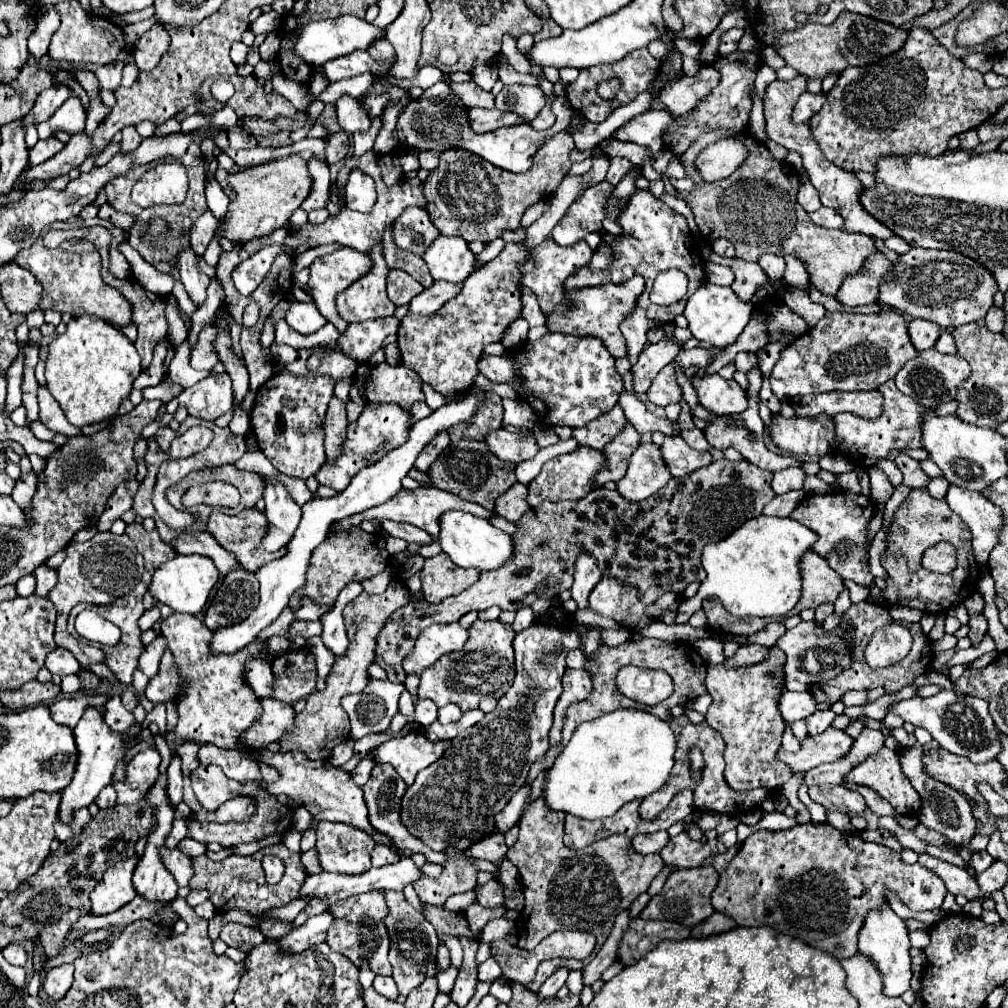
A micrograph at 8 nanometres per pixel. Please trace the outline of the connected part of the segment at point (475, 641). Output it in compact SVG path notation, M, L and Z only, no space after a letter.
M476 620L468 632L470 638L462 650L442 656L438 664L432 664L422 672L418 686L420 698L430 698L438 706L454 702L460 706L462 712L468 712L472 708L478 708L484 696L490 694L498 700L512 686L516 676L514 648L512 648L512 640L516 636L514 628L500 620L490 620L490 622Z

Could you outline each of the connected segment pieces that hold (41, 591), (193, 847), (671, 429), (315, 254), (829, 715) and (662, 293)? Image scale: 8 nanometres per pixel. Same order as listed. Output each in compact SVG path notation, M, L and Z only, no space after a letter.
M46 562L36 568L34 576L36 576L36 582L38 582L36 584L36 594L38 596L48 596L48 592L58 584L58 572L56 570L50 570L46 566Z
M184 838L184 840L180 840L178 848L180 848L184 854L192 856L192 858L202 856L202 854L206 852L206 846L204 846L204 844L200 844L200 842L196 842L196 840L192 840L192 838Z
M622 390L620 398L618 398L618 406L624 410L628 422L636 428L636 432L646 434L646 432L664 432L666 436L674 436L680 434L678 424L664 420L664 418L656 418L646 406L644 402L632 392L632 390Z
M334 243L312 248L304 253L295 255L292 260L292 274L294 275L305 267L310 266L316 258L324 256L325 254L330 254L341 248L342 246L340 244Z
M820 710L820 712L814 712L814 716L806 718L806 726L808 726L808 734L814 736L818 732L824 732L826 728L832 726L836 714L832 710Z
M666 270L654 280L650 300L654 300L654 304L662 304L662 306L674 304L686 294L686 286L688 286L688 280L686 280L684 272Z

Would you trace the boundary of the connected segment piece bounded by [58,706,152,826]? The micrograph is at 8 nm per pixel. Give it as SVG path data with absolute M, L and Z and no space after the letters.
M88 706L78 722L78 726L74 728L74 738L76 738L76 744L78 744L78 768L76 768L76 774L74 774L74 780L70 782L68 788L64 788L62 792L62 802L60 802L60 812L58 812L58 820L68 826L74 818L74 812L80 810L80 808L88 808L98 792L108 786L112 782L112 774L114 774L114 768L116 764L124 758L124 754L132 748L132 746L138 746L142 744L144 740L152 738L152 732L149 728L138 732L138 736L130 738L122 732L114 732L110 730L110 726L106 724L104 720L104 714L96 708L96 706Z

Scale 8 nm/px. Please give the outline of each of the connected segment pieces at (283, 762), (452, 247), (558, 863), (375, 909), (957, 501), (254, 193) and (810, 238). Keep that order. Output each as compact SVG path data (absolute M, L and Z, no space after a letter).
M262 748L258 752L262 752L262 760L270 760L270 764L274 764L276 768L282 768L282 780L278 780L278 784L274 784L274 788L268 790L272 796L286 794L290 798L300 798L300 800L304 800L304 806L310 810L310 814L316 816L318 820L352 824L354 828L370 834L376 844L384 844L394 850L394 842L390 840L390 836L384 836L382 832L378 832L370 824L368 808L362 798L362 788L358 788L352 782L350 774L342 772L340 768L334 768L328 760L306 760L304 752L286 752L286 754L276 752L276 754L272 754L266 748Z
M440 236L422 258L434 280L460 284L476 270L476 254L468 248L468 242L458 236Z
M544 794L530 802L520 820L518 842L510 848L508 860L520 870L522 892L526 906L516 922L518 946L532 950L546 936L556 930L584 930L596 936L594 952L580 960L544 960L538 966L534 984L526 984L530 990L540 990L544 980L560 966L568 970L582 970L596 956L604 944L616 916L630 908L630 904L648 890L650 882L664 870L664 862L658 854L642 856L632 850L630 838L622 834L598 840L584 850L568 850L564 846L564 814L548 808Z
M372 890L360 896L350 896L342 902L338 902L334 908L330 908L330 912L336 916L336 924L334 928L330 928L328 932L328 946L334 952L344 954L346 958L350 958L350 962L354 962L358 968L368 968L374 974L392 974L392 966L388 962L388 948L390 948L390 936L388 936L388 928L384 924L384 918L390 914L388 904L386 904L386 896L384 890Z
M950 486L946 502L954 514L958 514L966 526L972 530L972 548L980 564L988 562L990 552L1000 542L1004 528L1002 508L986 500L980 492L970 492L958 486Z
M288 156L274 162L266 162L260 166L252 166L228 176L230 186L236 190L236 200L230 202L226 214L226 230L224 238L232 242L248 242L252 238L268 236L276 228L286 226L290 214L300 208L300 204L308 198L312 188L312 176L308 172L308 160L300 156Z
M728 130L698 136L698 140L694 140L694 144L682 154L686 174L694 178L696 188L690 192L680 192L678 198L684 198L692 208L702 236L706 236L706 240L726 236L734 244L736 256L746 262L756 262L758 256L766 252L780 256L796 252L810 272L810 284L824 294L836 294L842 280L858 274L868 256L878 252L874 238L816 226L808 218L808 212L798 204L798 172L790 164L774 160L770 150L748 134L738 134L740 142L748 148L748 158L742 162L742 166L738 166L738 170L724 180L706 182L694 162L706 146L724 136L728 136Z

